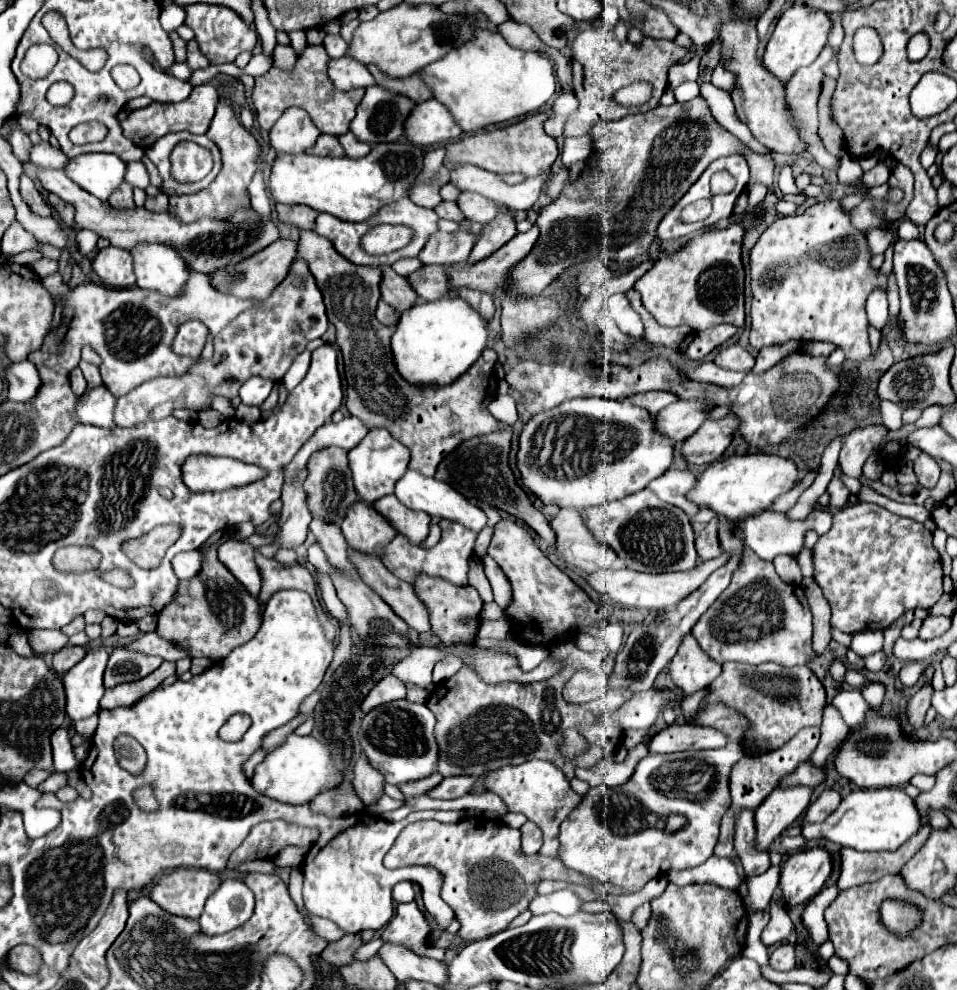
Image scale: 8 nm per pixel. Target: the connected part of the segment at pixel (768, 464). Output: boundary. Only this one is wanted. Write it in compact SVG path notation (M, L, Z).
M751 452L745 456L731 456L707 466L707 470L697 480L697 486L689 492L689 500L695 500L699 506L709 506L721 516L737 520L769 508L797 482L799 470L791 458L783 458L773 452Z

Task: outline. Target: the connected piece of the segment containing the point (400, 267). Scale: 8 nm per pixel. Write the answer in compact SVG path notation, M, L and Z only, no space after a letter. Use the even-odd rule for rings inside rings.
M411 258L411 260L401 260L401 262L397 262L397 264L393 266L393 270L395 270L397 274L407 277L411 272L415 272L417 268L421 268L421 266L423 266L423 264L421 264L417 258Z

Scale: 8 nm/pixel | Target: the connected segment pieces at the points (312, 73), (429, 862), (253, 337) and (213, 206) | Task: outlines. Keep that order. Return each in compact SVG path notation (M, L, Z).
M307 46L303 54L299 54L299 60L293 70L281 70L273 66L267 74L255 78L255 90L253 90L253 104L257 108L257 120L263 130L271 130L271 126L279 120L285 108L297 106L303 108L313 124L325 132L325 134L335 134L341 136L343 132L349 130L351 120L355 118L355 110L359 102L363 100L365 90L355 88L355 90L337 90L329 76L327 76L327 66L331 62L331 56L325 52L323 46Z
M467 816L455 824L443 824L443 822L415 822L409 824L397 838L391 852L385 856L385 867L397 868L421 864L421 866L433 866L443 874L443 888L441 898L453 908L455 918L461 922L461 930L457 936L463 942L477 942L483 938L489 938L497 932L503 932L513 918L517 918L523 910L529 908L531 900L537 894L537 884L541 880L563 880L569 884L581 884L591 890L599 890L605 896L623 896L629 894L625 888L603 884L595 878L589 878L581 872L565 868L561 860L547 860L543 856L527 856L521 852L521 832L503 824L501 820L489 820L485 816Z
M297 258L287 280L283 280L283 284L279 284L279 288L275 288L275 292L265 298L259 308L237 316L213 340L213 360L205 362L199 358L199 362L185 376L155 378L133 388L129 394L117 398L113 420L117 426L131 426L145 420L167 418L175 408L187 408L195 412L207 410L213 394L233 398L237 396L243 380L251 376L267 376L269 380L279 382L295 356L301 354L311 340L321 338L327 332L327 324L323 296L315 284L315 278L311 276L307 264Z
M221 100L219 102L219 112L215 114L215 120L211 122L211 128L207 130L207 136L211 136L211 140L215 140L215 144L219 144L221 158L223 158L221 172L217 174L217 178L207 188L199 190L197 194L171 196L169 198L171 212L175 212L175 216L179 216L179 218L183 218L187 222L199 220L199 216L231 216L231 212L235 208L249 206L247 186L251 182L251 176L257 170L255 158L259 156L259 144L241 126L241 122L237 120L237 116L233 114L233 108L231 108L229 100Z

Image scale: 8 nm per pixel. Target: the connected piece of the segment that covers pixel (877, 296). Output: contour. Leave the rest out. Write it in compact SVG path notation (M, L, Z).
M875 288L867 298L867 318L877 328L883 330L887 324L887 294L883 288Z

